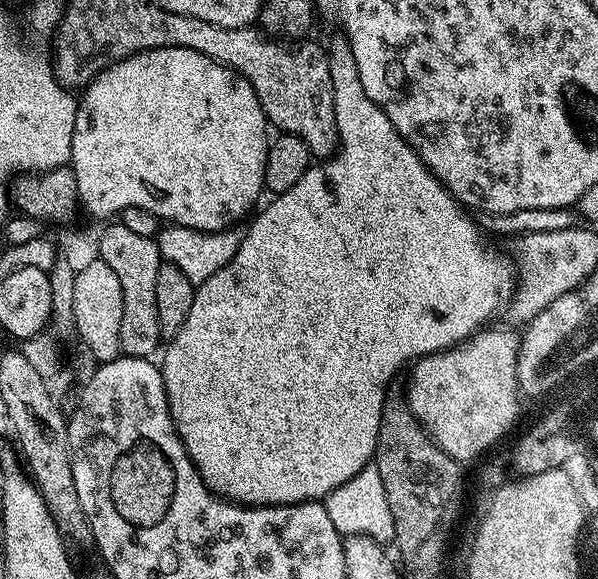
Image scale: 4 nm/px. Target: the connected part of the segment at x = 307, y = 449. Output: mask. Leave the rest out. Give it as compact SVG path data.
M335 31L335 40L339 42L334 46L327 43L325 50L327 55L332 56L328 62L328 74L332 74L332 106L336 110L336 126L338 127L338 150L333 156L323 159L321 162L311 163L307 172L302 175L300 182L296 182L296 186L291 186L288 190L277 193L273 197L274 200L254 221L250 224L250 229L245 229L240 246L236 250L236 254L232 258L232 262L228 262L228 266L224 266L220 270L216 270L216 274L212 274L212 278L205 280L203 284L197 285L194 289L194 297L192 298L192 310L188 310L188 318L184 318L184 326L180 326L180 330L175 336L169 340L165 345L164 351L161 353L160 367L162 370L162 377L164 378L164 390L168 398L168 410L172 422L176 426L176 430L180 434L182 444L186 448L186 452L190 456L191 462L196 466L196 470L200 474L200 478L217 496L224 500L232 500L235 504L244 504L247 506L261 506L264 504L302 504L305 500L312 500L315 502L321 501L332 490L336 490L340 486L344 486L344 482L348 482L352 478L356 478L356 474L360 474L360 470L364 470L374 459L374 451L376 450L376 442L378 441L378 431L380 430L380 418L382 417L382 406L388 399L388 392L385 392L382 387L401 370L405 369L407 365L416 360L421 360L424 356L431 356L433 352L442 352L445 348L452 348L455 344L460 344L464 340L469 340L475 332L479 331L483 326L489 325L494 315L498 311L505 309L509 305L510 298L514 294L516 287L516 268L512 263L511 257L506 256L498 248L493 248L489 244L487 233L483 232L479 221L474 220L469 211L463 205L459 204L458 200L450 193L432 175L431 172L424 166L424 162L416 154L416 150L412 150L412 146L408 146L408 142L404 142L404 138L396 130L396 126L392 126L392 122L388 118L388 114L384 114L384 110L380 110L380 106L376 106L376 102L372 102L372 98L368 98L368 94L364 94L364 82L360 82L360 70L356 70L356 62L350 58L350 45L345 32Z

